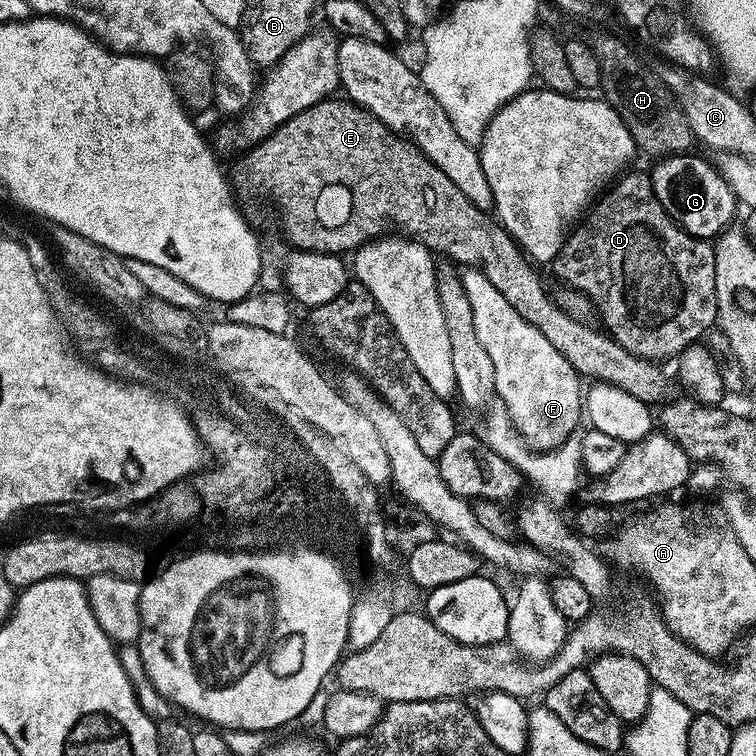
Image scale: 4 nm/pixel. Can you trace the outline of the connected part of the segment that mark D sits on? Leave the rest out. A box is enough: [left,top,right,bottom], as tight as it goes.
[554,171,720,362]

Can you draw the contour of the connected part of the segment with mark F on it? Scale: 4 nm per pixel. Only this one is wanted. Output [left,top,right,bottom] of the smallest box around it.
[462,270,586,453]

